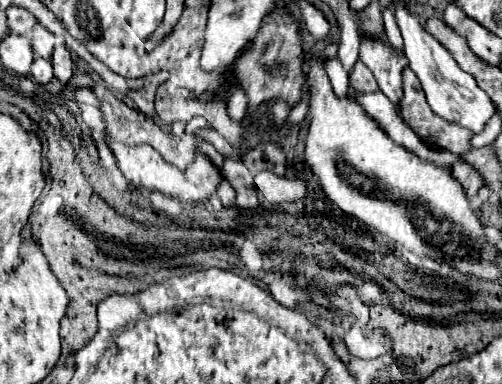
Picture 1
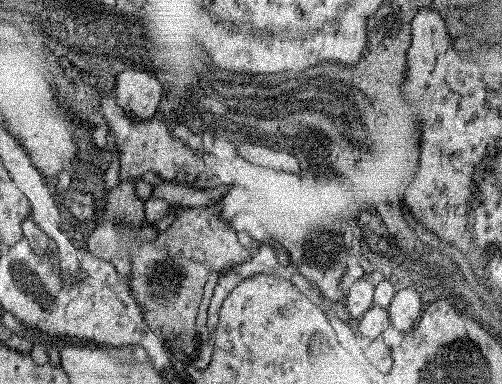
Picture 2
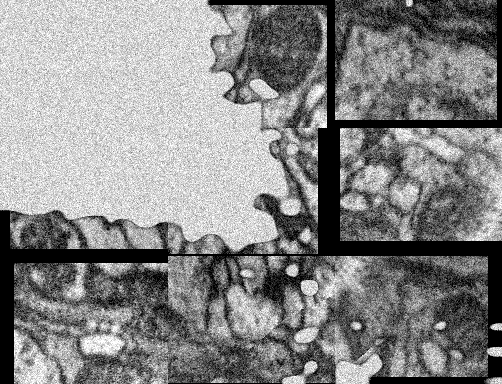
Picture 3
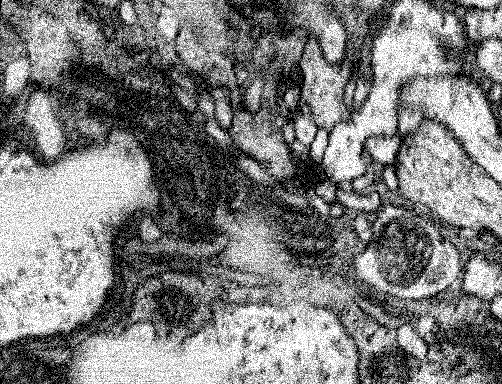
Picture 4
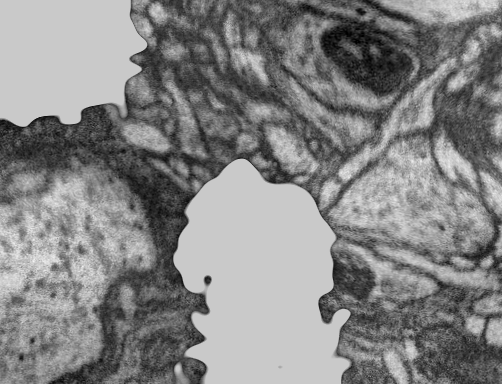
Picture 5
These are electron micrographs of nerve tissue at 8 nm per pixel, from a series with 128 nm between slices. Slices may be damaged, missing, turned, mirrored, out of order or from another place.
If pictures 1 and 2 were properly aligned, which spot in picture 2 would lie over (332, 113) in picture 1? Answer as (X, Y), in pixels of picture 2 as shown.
(70, 184)

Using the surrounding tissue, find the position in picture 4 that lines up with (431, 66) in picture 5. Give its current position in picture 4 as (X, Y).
(483, 49)

